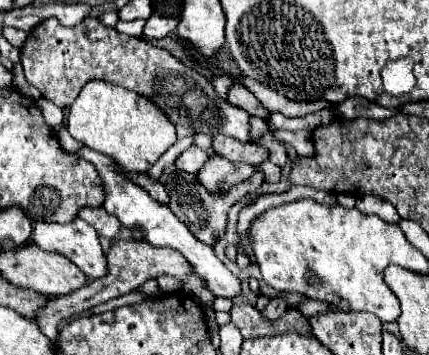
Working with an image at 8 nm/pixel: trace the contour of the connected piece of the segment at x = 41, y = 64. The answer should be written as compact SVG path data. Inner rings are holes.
M54 18L40 22L28 32L20 50L20 62L24 66L26 80L60 108L68 108L88 80L100 78L152 98L174 124L182 124L186 128L192 126L194 132L210 136L226 134L238 140L250 140L248 112L222 102L206 76L184 66L168 50L102 26L98 18L86 18L74 28L66 28Z

